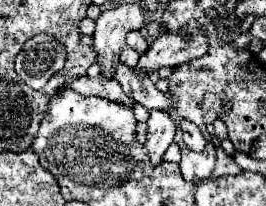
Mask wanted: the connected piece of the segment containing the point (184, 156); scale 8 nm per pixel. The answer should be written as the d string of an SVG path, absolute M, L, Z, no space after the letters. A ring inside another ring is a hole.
M177 126L177 134L175 134L175 144L181 148L181 174L185 180L189 182L199 182L199 180L205 180L207 174L203 172L203 168L199 168L199 154L197 152L191 152L185 144L183 144L183 132L181 128Z

